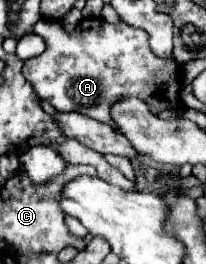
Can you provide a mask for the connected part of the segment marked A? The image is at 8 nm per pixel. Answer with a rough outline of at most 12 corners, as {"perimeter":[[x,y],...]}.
{"perimeter":[[103,19],[73,33],[37,21],[47,49],[23,63],[57,111],[113,125],[133,95],[179,103],[179,69],[147,33]]}

